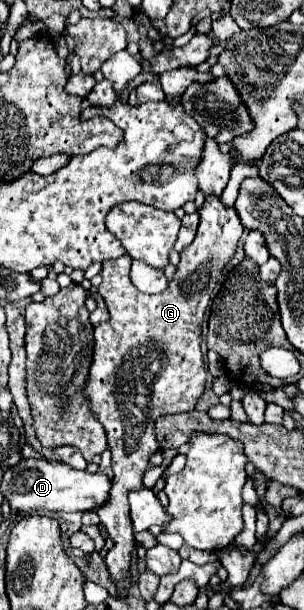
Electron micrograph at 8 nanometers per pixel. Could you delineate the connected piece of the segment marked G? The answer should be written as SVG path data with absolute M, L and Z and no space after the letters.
M207 197L199 215L201 215L201 223L199 223L197 235L195 235L193 243L181 253L181 261L175 269L175 275L163 293L139 295L137 287L129 279L132 259L127 255L105 261L103 269L101 269L103 283L99 285L99 295L105 299L105 305L109 311L109 321L95 325L93 363L91 363L89 377L85 381L87 387L83 389L83 393L87 397L89 411L105 427L107 445L109 445L111 457L113 457L111 497L103 507L97 509L97 515L101 517L101 523L105 525L109 537L115 541L113 549L109 549L109 553L105 555L105 563L107 563L113 583L121 591L129 587L127 573L129 573L131 551L135 547L127 495L133 489L141 489L143 475L151 467L149 457L159 449L157 439L153 437L153 425L155 425L157 417L169 415L169 413L191 411L205 389L207 371L205 371L205 363L203 363L203 355L201 355L201 325L203 325L205 311L211 301L211 293L217 287L217 277L221 275L225 263L233 257L237 243L243 235L243 227L241 227L241 221L239 221L235 209L223 207L217 197Z

